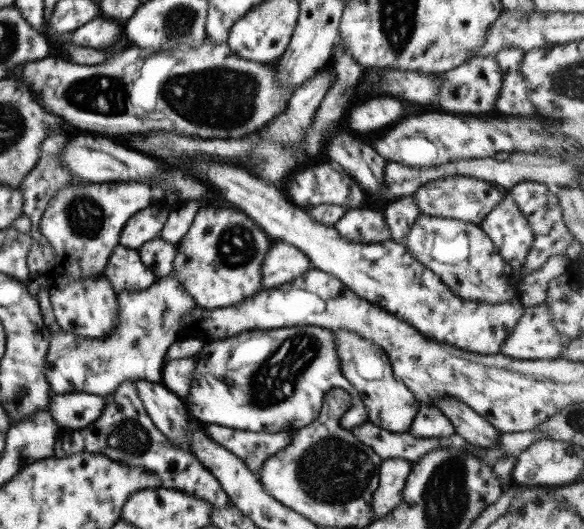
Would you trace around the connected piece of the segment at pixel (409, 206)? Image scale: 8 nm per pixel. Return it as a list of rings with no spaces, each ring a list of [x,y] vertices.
[[[413,196],[400,197],[392,202],[387,203],[387,208],[384,211],[386,224],[392,232],[392,240],[404,243],[408,232],[416,218],[421,214]]]

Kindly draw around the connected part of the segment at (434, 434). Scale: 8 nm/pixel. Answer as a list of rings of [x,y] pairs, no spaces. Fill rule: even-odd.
[[[421,404],[408,433],[415,438],[434,439],[450,437],[454,432],[454,425],[438,407]]]

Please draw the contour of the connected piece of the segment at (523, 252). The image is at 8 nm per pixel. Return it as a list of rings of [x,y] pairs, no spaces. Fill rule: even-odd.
[[[509,193],[478,225],[498,247],[502,258],[514,270],[521,269],[532,247],[534,232]]]

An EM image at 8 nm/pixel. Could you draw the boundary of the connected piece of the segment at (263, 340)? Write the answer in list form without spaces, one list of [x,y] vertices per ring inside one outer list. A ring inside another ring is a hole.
[[[314,325],[293,326],[291,328],[247,331],[226,340],[206,343],[198,354],[194,379],[190,392],[182,398],[188,413],[196,420],[218,424],[236,430],[250,432],[277,433],[295,431],[302,428],[320,414],[324,396],[332,388],[346,390],[352,398],[352,405],[340,418],[340,426],[351,431],[368,421],[368,411],[360,393],[341,374],[340,360],[335,350],[332,332]]]

